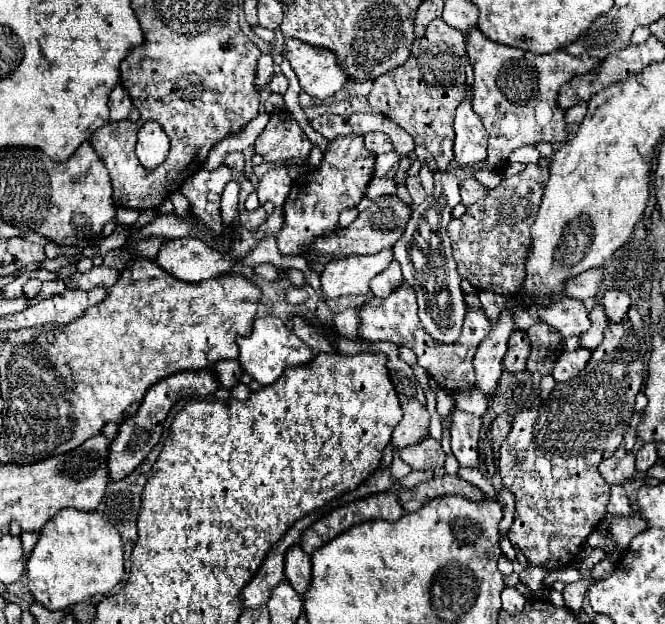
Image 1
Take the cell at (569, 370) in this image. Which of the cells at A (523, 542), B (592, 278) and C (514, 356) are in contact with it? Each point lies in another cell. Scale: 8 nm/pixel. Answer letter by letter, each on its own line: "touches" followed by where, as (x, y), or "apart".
A: touches (580, 370)
B: apart
C: apart

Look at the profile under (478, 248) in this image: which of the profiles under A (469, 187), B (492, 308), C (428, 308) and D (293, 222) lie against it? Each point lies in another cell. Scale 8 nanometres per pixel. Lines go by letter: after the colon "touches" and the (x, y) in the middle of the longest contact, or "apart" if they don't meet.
A: touches (479, 199)
B: touches (495, 293)
C: touches (451, 249)
D: apart

